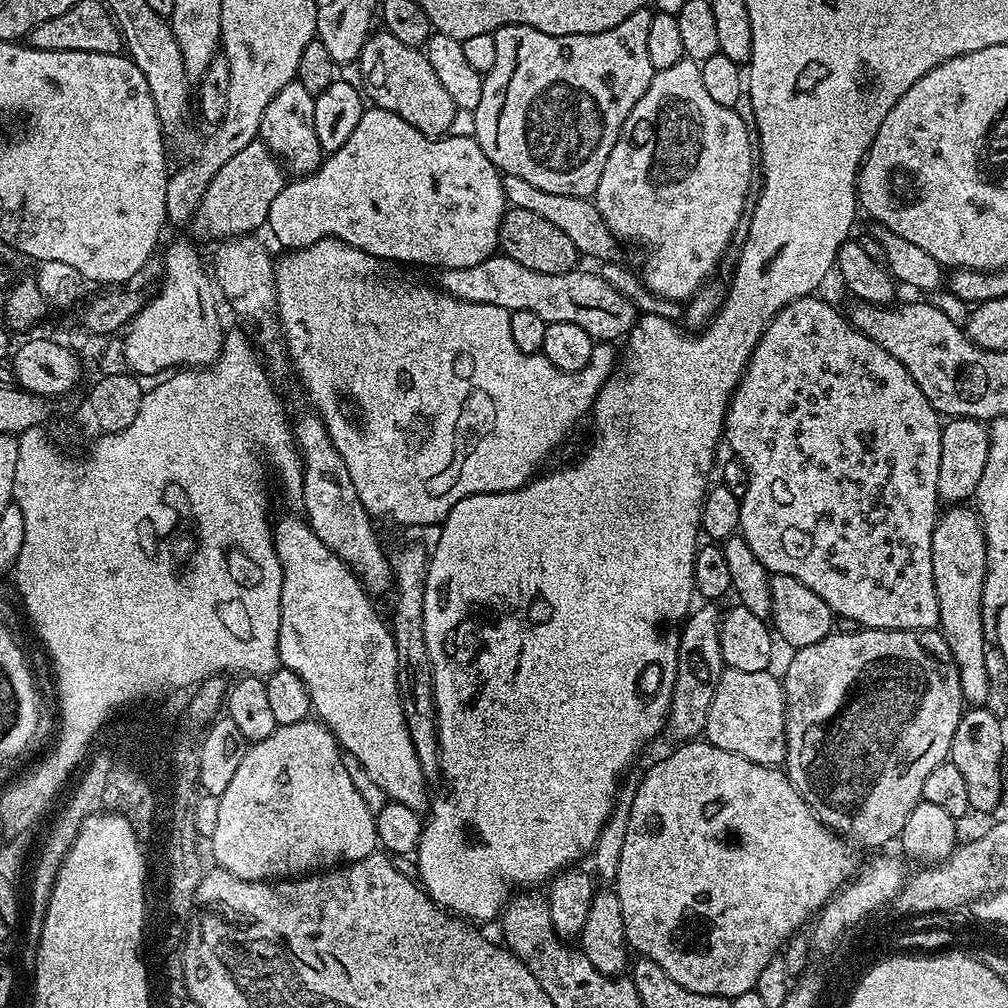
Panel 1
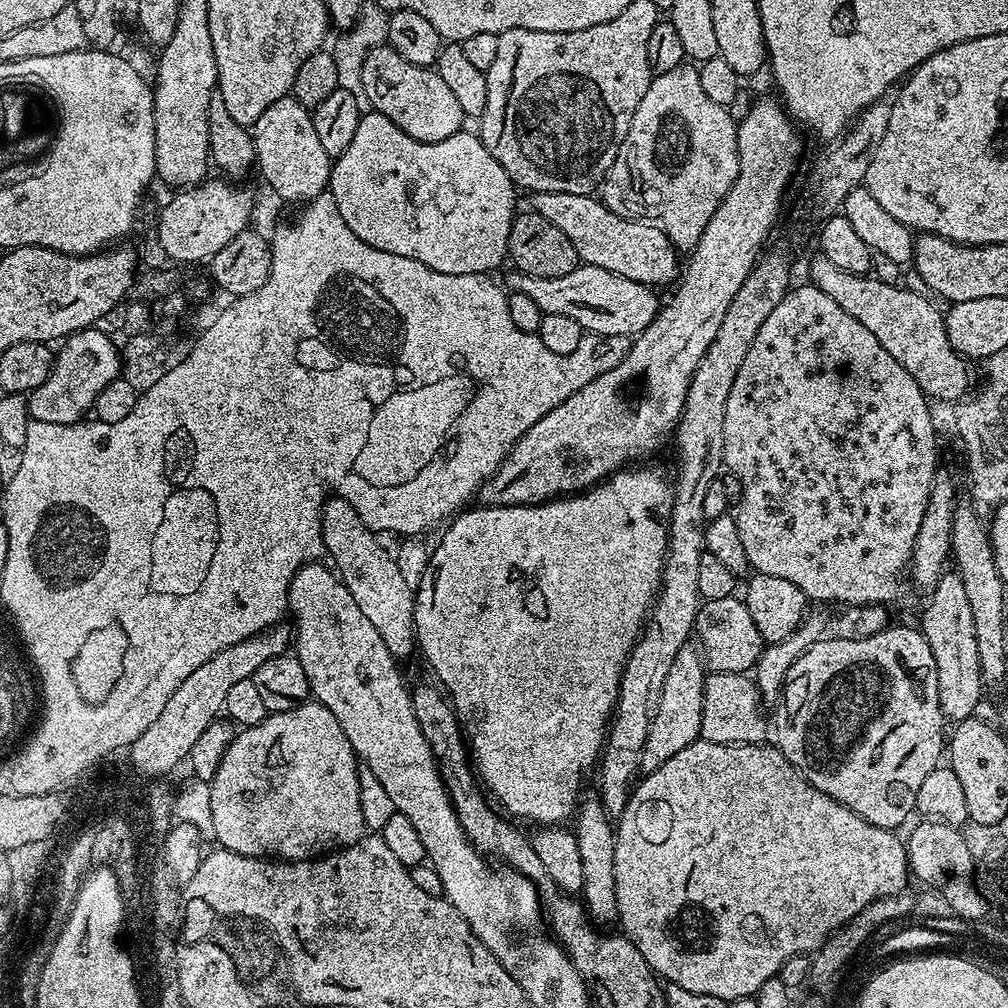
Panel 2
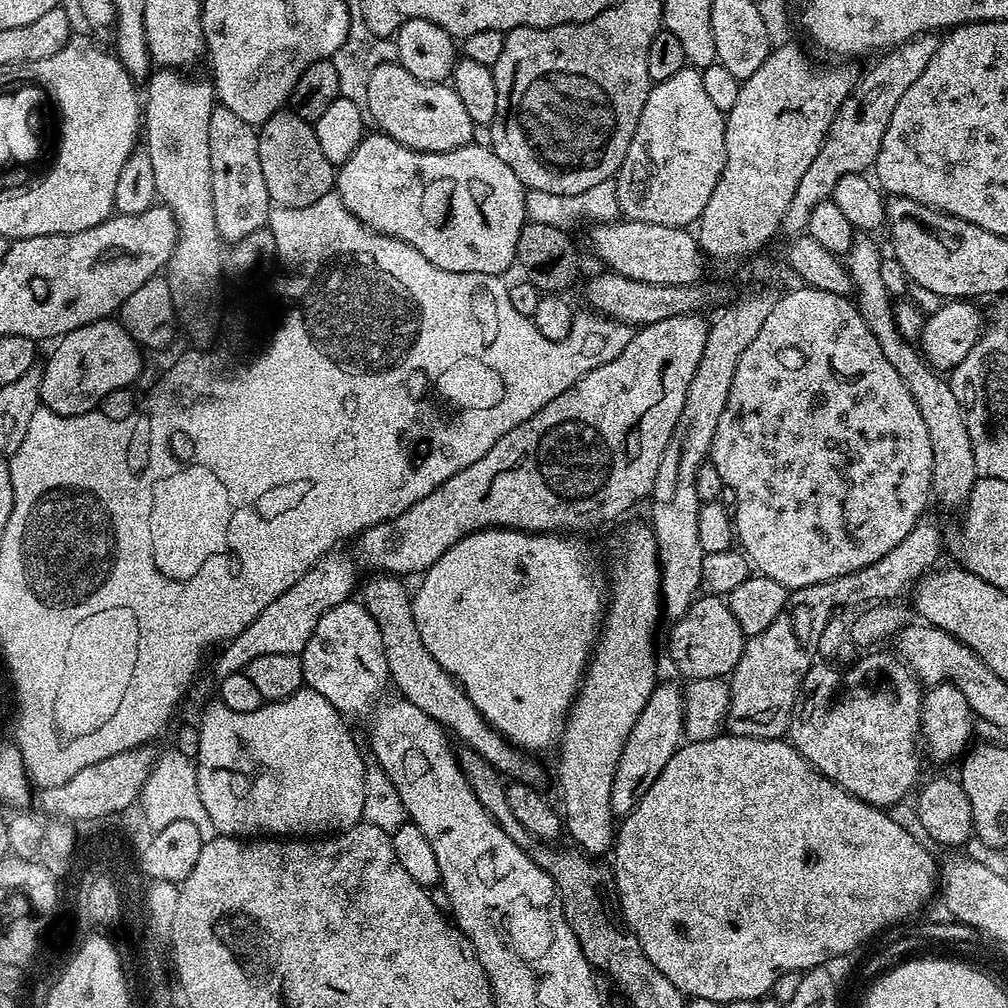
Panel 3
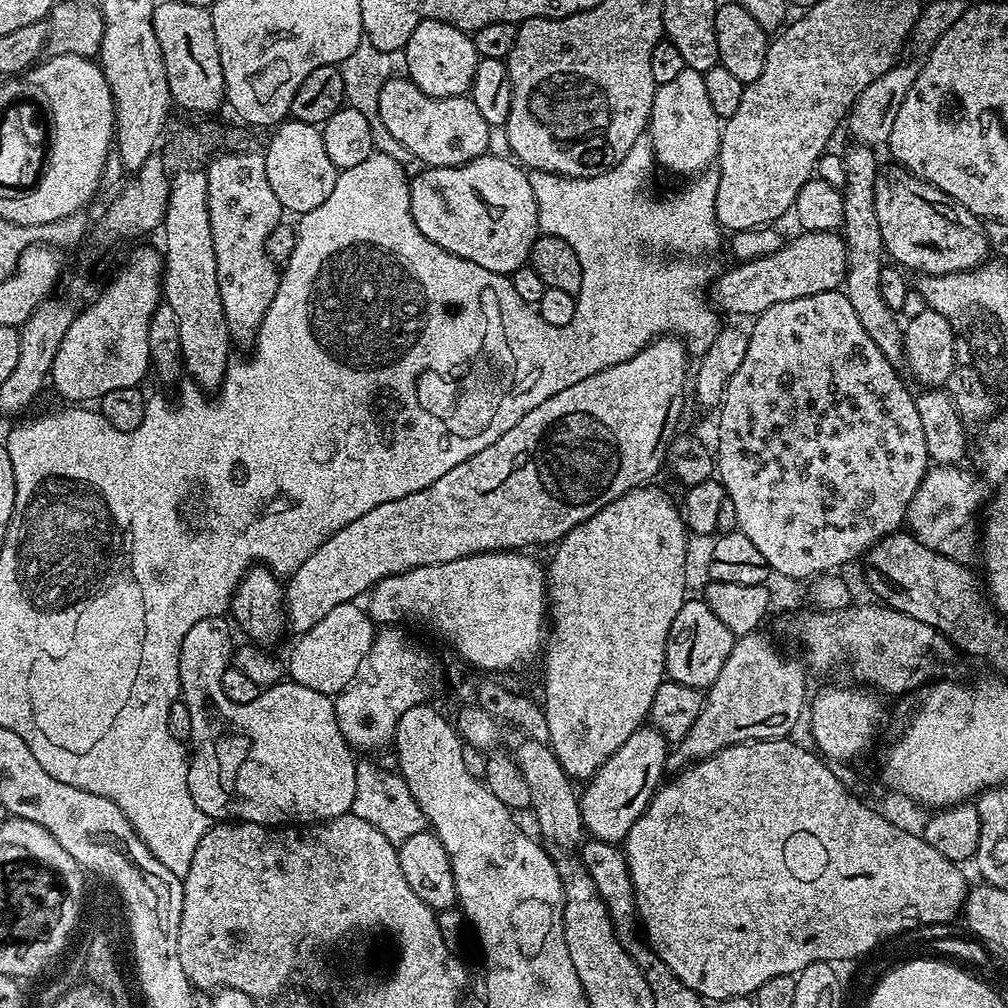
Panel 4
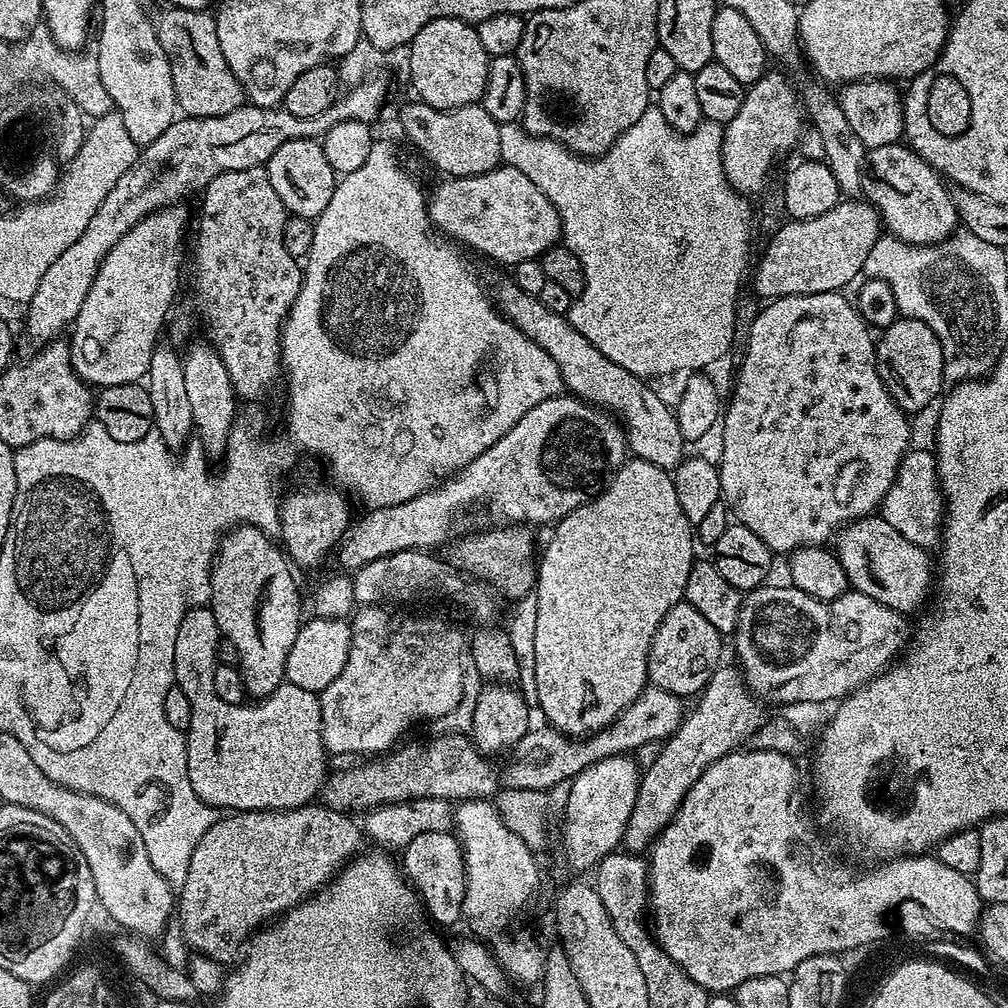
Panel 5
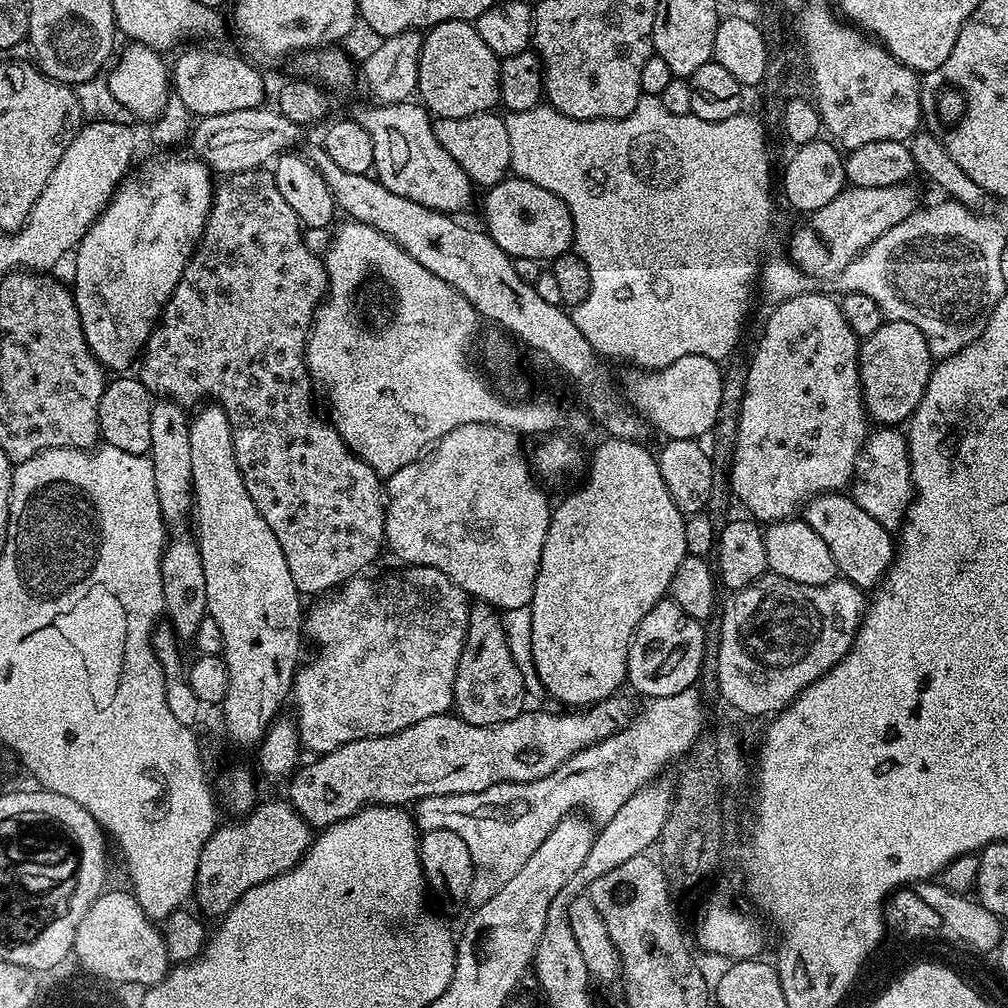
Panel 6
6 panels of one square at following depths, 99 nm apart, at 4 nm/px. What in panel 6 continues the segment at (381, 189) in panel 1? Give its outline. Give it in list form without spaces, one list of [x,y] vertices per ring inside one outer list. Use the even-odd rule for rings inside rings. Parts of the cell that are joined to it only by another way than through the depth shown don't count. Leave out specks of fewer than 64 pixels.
[[[505,178],[483,195],[483,227],[507,256],[551,262],[573,247],[570,210],[558,194],[550,194],[550,190],[542,190],[542,186],[529,180]]]

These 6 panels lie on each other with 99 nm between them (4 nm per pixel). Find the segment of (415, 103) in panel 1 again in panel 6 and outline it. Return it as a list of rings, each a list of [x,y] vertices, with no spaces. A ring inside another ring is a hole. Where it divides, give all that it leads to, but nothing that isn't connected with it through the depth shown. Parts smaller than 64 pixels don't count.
[[[495,111],[479,112],[466,118],[437,119],[434,124],[436,137],[442,150],[446,150],[446,154],[450,154],[450,158],[454,158],[454,162],[458,162],[462,170],[466,170],[473,185],[480,187],[481,184],[481,189],[484,190],[505,180],[512,166],[510,137],[506,135],[504,116],[496,115]]]

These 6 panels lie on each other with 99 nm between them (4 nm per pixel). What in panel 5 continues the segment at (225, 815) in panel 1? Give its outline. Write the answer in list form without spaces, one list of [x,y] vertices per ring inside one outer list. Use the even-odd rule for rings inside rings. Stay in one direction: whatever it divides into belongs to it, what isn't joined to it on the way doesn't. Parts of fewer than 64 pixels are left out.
[[[192,606],[184,613],[182,626],[178,626],[178,638],[174,641],[172,679],[190,702],[186,762],[194,794],[211,808],[238,812],[290,810],[313,803],[321,795],[326,773],[329,771],[329,757],[322,738],[319,695],[310,690],[302,690],[302,686],[285,682],[278,689],[280,708],[248,708],[249,706],[222,702],[222,698],[218,698],[218,690],[214,690],[216,650],[221,639],[220,627],[212,611],[204,606]]]

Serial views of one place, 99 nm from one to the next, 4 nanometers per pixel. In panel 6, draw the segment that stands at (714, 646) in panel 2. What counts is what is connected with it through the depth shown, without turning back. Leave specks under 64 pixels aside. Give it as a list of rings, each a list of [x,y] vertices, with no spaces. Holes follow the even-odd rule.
[[[671,598],[659,600],[654,610],[650,610],[650,614],[646,614],[646,618],[642,618],[642,622],[636,627],[632,645],[628,647],[627,687],[632,687],[633,693],[641,692],[642,695],[648,696],[647,698],[682,694],[682,690],[693,687],[699,681],[704,638],[705,625],[701,621],[690,618],[690,614],[686,614],[686,610],[682,610],[682,606],[675,604]]]

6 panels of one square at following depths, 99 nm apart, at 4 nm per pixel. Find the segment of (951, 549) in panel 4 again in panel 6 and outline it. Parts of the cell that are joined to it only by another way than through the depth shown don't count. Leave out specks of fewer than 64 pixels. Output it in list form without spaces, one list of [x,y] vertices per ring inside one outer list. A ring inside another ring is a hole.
[[[880,426],[869,435],[850,485],[850,495],[862,510],[866,510],[866,514],[878,518],[884,528],[899,529],[914,495],[912,458],[908,454],[908,437],[903,431],[892,426]]]

